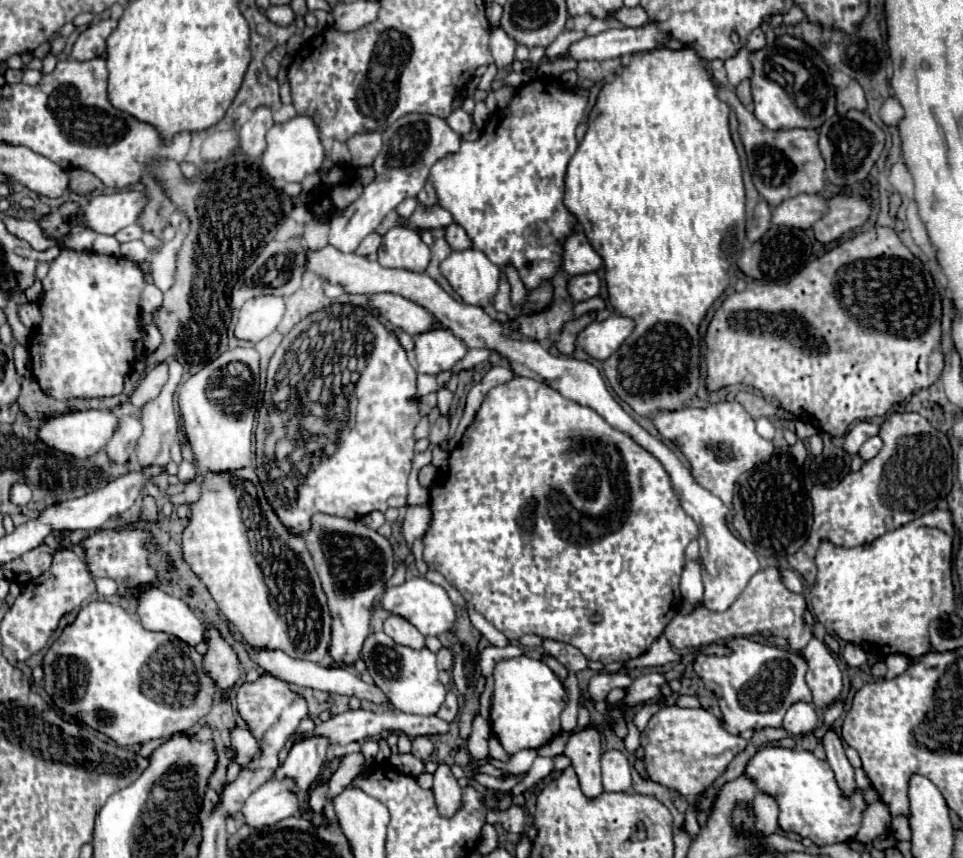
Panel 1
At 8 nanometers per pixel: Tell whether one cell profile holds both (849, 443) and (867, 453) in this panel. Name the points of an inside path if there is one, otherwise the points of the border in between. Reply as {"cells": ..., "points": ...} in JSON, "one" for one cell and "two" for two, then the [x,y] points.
{"cells":"two","points":[[859,454],[860,447],[862,447],[862,445],[870,437],[873,437],[874,435],[879,435]]}

